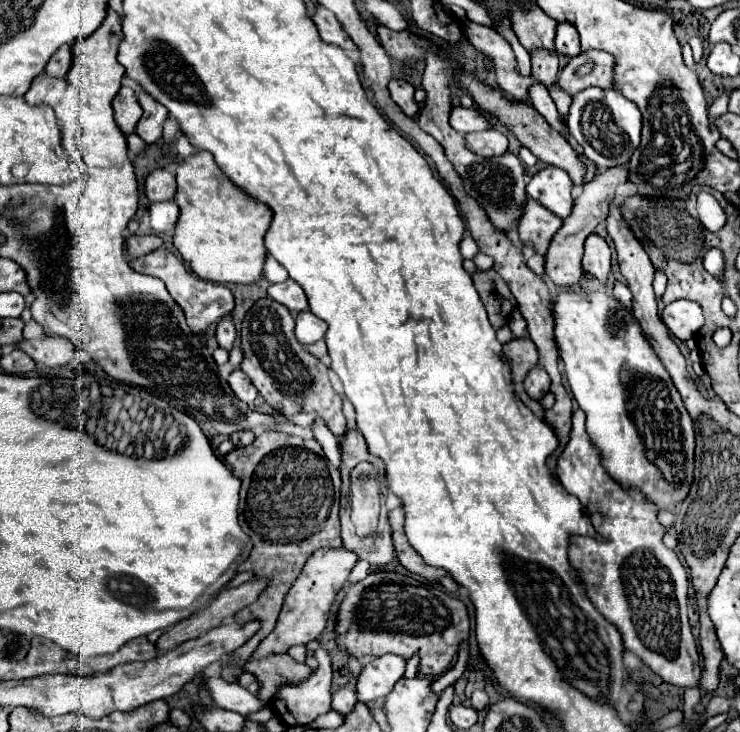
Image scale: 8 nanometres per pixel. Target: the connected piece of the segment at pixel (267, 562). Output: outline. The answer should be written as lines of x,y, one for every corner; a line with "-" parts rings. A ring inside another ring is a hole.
263,432
259,434
249,446
245,448
233,448
227,456
225,462
231,466
233,474
243,482
241,484
241,504
239,504
239,522
241,528
251,536
253,540
253,550
251,556
239,564
239,570
255,570
255,576
267,576
271,578
271,586
259,600
251,606
247,606
247,618
259,616
263,620
263,628
247,642
247,646
239,648
223,660
222,677
231,683
237,682
237,677
245,672
244,664
251,652
259,646
259,642
275,628
277,616
281,612
281,604
301,574
307,558
319,550
319,548
339,548
341,546
341,536
339,536
339,482
331,478
329,472
329,462
315,438
301,438
301,436
289,436
289,434
279,434
279,432

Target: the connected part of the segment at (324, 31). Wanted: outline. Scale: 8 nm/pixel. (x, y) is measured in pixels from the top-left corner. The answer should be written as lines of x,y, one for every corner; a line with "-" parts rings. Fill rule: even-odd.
319,6
317,12
313,14
313,20
315,20
315,24
317,24
317,28
319,28
319,34
321,34
321,38
323,38
325,42
337,44
337,46
343,48
343,50
351,50
351,52
357,50
357,46
355,46
353,40
347,36
347,32
345,32
343,26
339,24
339,20
337,20
327,8

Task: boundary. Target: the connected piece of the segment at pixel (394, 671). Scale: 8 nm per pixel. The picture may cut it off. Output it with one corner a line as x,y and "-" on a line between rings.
385,654
367,662
357,682
357,698
359,702
383,700
393,686
405,674
405,658
395,654

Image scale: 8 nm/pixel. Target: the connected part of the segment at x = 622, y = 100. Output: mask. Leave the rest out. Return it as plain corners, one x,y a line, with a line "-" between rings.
587,88
573,96
573,104
567,114
567,128
577,144
583,146
583,152
597,162
597,168
611,168
627,164
631,152
639,146
641,112
619,90

